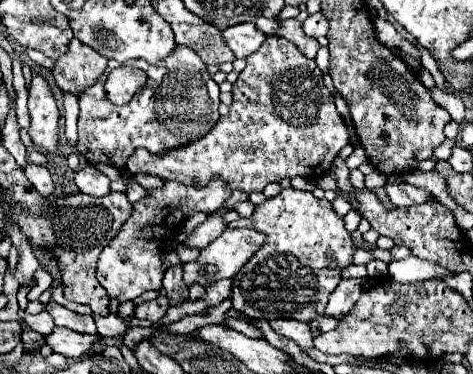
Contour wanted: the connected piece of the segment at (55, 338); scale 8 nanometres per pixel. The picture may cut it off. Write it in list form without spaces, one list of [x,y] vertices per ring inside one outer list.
[[[54,328],[52,334],[46,336],[46,344],[66,356],[66,358],[80,358],[88,352],[92,352],[92,342],[96,340],[96,336],[88,336],[88,334],[80,334],[68,328]]]

